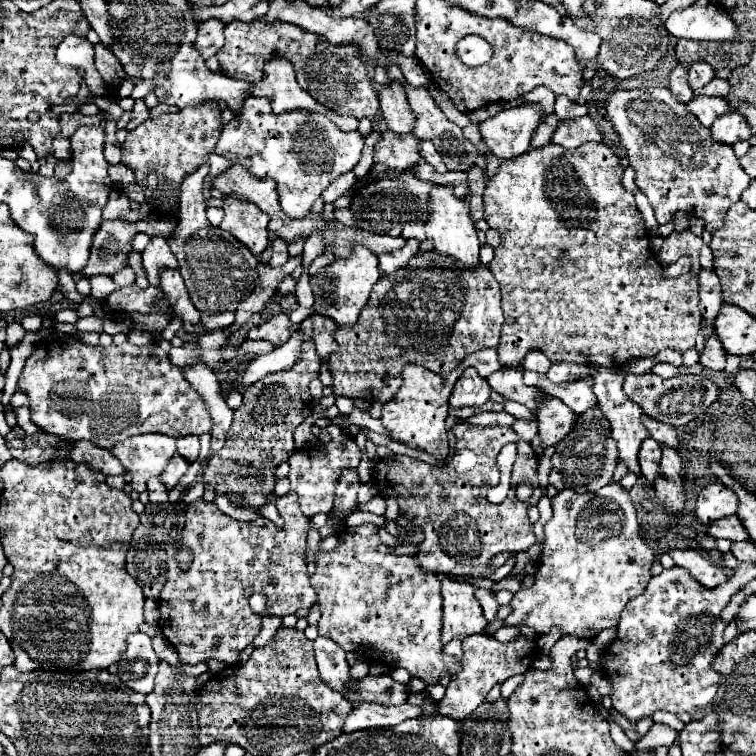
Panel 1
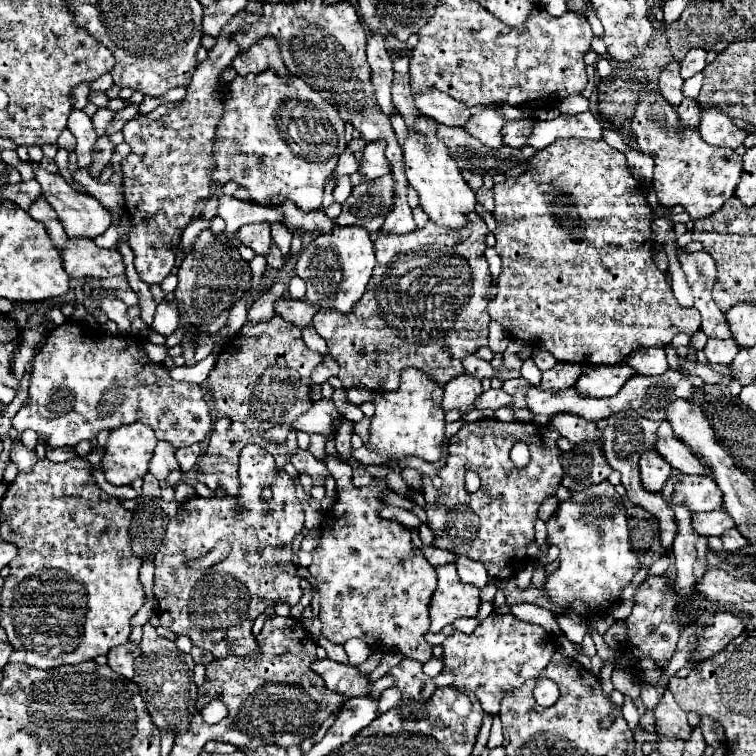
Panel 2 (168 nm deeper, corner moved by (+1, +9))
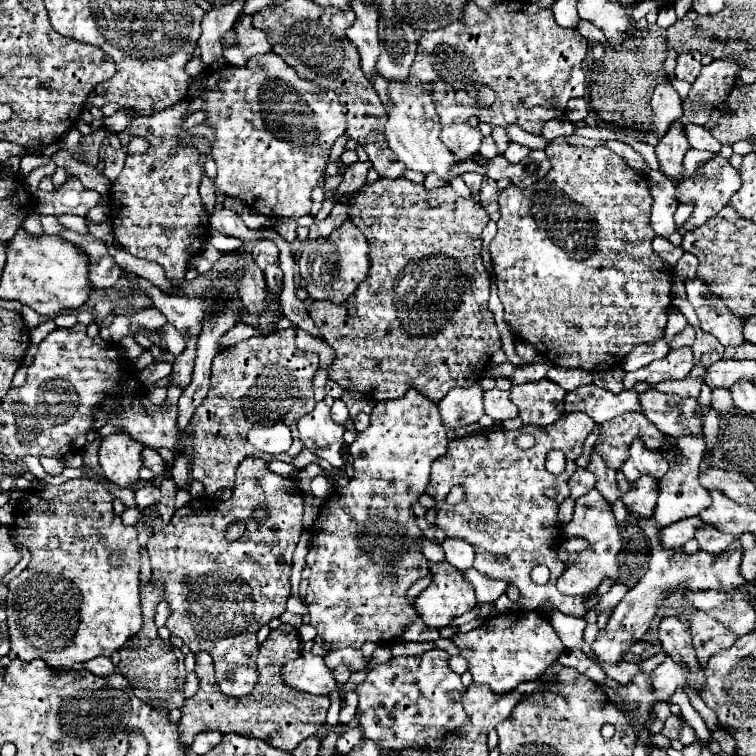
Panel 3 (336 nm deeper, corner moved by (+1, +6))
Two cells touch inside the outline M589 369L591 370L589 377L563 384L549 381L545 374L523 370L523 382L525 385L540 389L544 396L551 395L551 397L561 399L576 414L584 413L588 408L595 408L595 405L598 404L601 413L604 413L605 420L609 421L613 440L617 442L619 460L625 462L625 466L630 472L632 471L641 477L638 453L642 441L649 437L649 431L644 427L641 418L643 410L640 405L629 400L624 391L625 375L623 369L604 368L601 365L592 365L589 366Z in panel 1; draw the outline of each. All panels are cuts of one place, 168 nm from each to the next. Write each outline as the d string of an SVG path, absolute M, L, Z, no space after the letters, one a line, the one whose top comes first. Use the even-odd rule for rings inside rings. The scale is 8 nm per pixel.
M592 365L589 366L589 369L591 370L589 377L593 380L593 392L596 395L598 407L600 407L601 413L604 413L605 420L609 421L613 440L617 442L619 460L625 462L625 466L630 472L632 471L641 477L638 453L642 441L649 437L649 431L644 427L641 418L643 410L640 405L629 400L624 391L623 369L604 368L601 365Z
M523 370L525 385L540 389L544 396L551 395L551 397L561 399L572 412L579 414L586 412L588 408L595 408L597 398L593 392L591 377L563 384L556 384L548 379L545 374Z

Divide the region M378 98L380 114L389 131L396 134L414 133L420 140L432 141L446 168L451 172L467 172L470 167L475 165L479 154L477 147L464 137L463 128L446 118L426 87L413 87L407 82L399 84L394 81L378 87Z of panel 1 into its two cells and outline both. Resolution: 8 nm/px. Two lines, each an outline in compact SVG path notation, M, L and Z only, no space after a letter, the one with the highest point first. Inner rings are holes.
M394 81L378 87L378 98L380 114L387 129L396 134L412 133L415 117L402 85Z
M404 82L401 85L406 92L408 104L415 117L415 125L412 133L420 138L420 140L432 141L434 148L440 153L446 168L451 172L467 172L470 167L475 165L479 151L475 145L472 145L472 143L464 137L464 129L458 127L458 125L455 125L446 118L444 112L438 107L437 101L432 98L432 95L430 95L430 92L428 92L426 87L413 87L407 82Z

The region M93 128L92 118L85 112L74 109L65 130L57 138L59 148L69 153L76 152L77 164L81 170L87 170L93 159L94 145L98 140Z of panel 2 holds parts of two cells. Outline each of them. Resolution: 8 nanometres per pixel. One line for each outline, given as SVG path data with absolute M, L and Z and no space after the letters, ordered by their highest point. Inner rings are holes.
M74 109L66 127L76 138L77 164L81 170L87 170L93 159L95 142L98 140L92 118L85 112Z
M67 127L61 132L59 138L57 138L56 144L59 145L59 148L62 148L69 153L76 151L76 138Z

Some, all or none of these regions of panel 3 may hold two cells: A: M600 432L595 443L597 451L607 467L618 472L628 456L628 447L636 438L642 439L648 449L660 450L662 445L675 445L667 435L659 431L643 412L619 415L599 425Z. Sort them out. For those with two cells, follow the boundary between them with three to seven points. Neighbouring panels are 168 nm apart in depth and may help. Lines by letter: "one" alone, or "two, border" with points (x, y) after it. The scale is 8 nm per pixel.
A: one

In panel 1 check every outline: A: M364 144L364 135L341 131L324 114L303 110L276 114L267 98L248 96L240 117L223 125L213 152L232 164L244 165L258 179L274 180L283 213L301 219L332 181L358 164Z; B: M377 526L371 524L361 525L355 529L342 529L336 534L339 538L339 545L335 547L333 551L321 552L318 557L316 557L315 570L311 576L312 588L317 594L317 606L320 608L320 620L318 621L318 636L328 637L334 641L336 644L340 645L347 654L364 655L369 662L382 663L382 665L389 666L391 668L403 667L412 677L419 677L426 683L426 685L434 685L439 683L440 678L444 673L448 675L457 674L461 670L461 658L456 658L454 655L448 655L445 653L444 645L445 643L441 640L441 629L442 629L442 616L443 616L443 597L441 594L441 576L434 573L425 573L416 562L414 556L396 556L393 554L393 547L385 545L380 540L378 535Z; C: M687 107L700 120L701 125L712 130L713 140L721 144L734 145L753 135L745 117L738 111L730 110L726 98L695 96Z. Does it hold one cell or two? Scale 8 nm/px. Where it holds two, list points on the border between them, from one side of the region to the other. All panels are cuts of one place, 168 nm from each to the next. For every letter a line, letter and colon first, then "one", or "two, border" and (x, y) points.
A: one
B: one
C: two, border (731, 110), (718, 116), (709, 128)

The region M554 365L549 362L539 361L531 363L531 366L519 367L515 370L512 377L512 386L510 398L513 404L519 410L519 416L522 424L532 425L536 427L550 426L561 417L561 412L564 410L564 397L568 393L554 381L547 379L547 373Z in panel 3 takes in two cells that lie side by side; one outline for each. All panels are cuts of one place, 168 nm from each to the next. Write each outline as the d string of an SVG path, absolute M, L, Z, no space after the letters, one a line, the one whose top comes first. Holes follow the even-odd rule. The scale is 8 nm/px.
M539 361L538 363L531 363L531 366L519 367L515 370L512 377L512 384L528 383L529 381L536 381L541 378L547 378L547 373L554 365L549 362Z
M541 378L519 385L512 384L509 393L524 426L546 427L560 419L564 397L568 392L554 381Z

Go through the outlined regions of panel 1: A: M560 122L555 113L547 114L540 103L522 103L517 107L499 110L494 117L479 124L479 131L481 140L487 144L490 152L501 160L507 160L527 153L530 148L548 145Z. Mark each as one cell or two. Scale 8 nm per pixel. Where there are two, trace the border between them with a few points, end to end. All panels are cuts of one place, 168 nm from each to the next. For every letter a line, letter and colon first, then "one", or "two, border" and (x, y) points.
A: two, border (547, 114), (537, 125), (531, 136), (531, 147)

